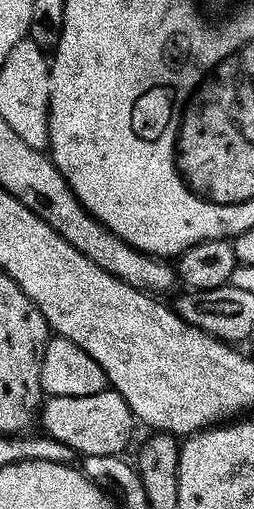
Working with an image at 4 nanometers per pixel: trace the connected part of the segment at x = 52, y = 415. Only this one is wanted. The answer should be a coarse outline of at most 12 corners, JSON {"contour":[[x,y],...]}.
{"contour":[[117,390],[45,397],[38,426],[80,456],[123,455],[132,410]]}

